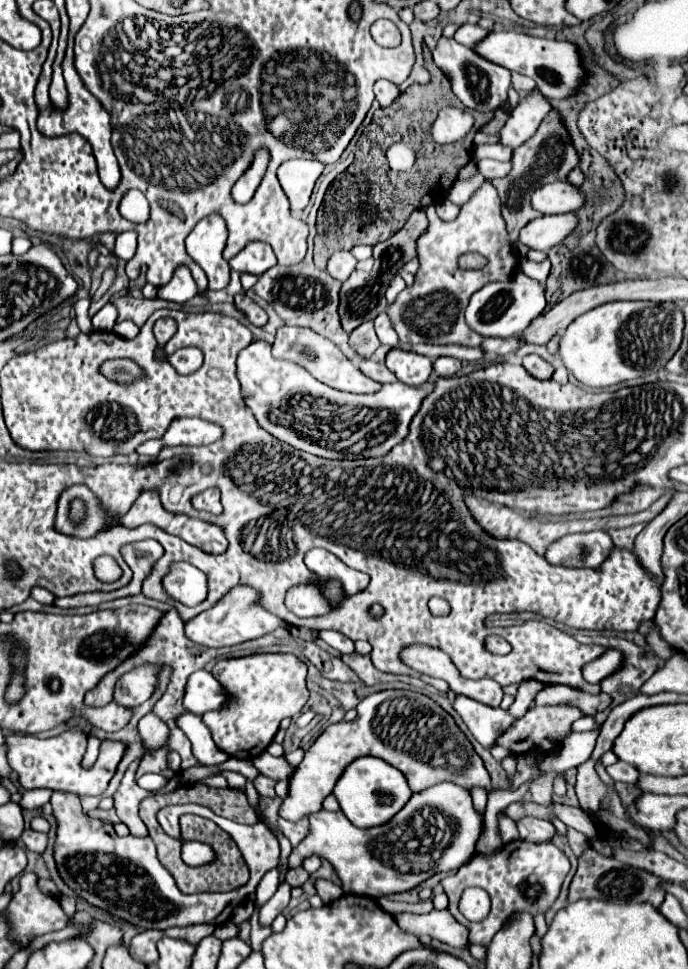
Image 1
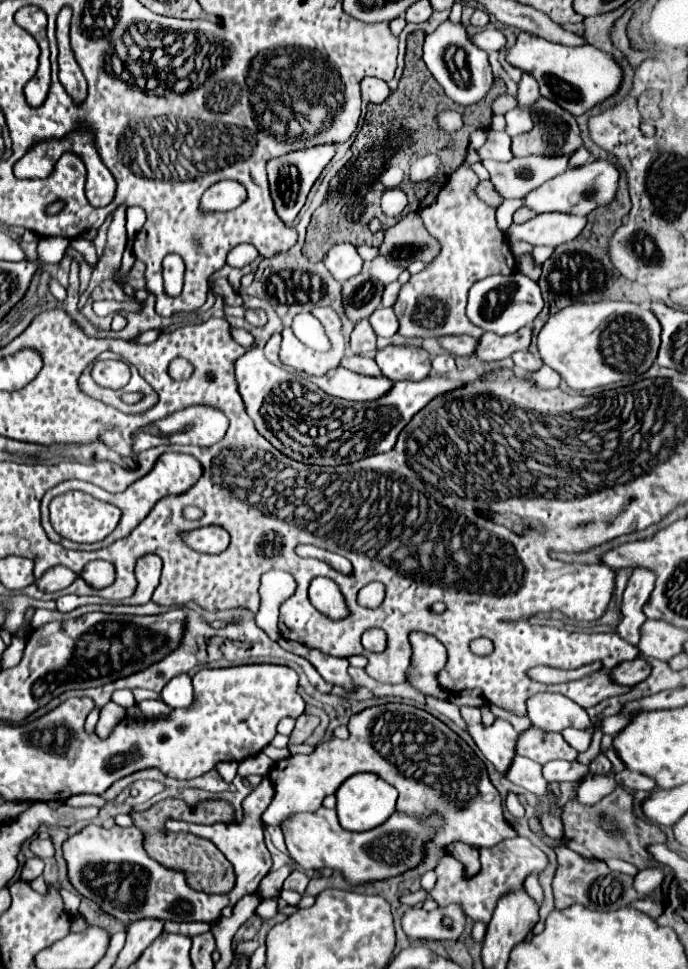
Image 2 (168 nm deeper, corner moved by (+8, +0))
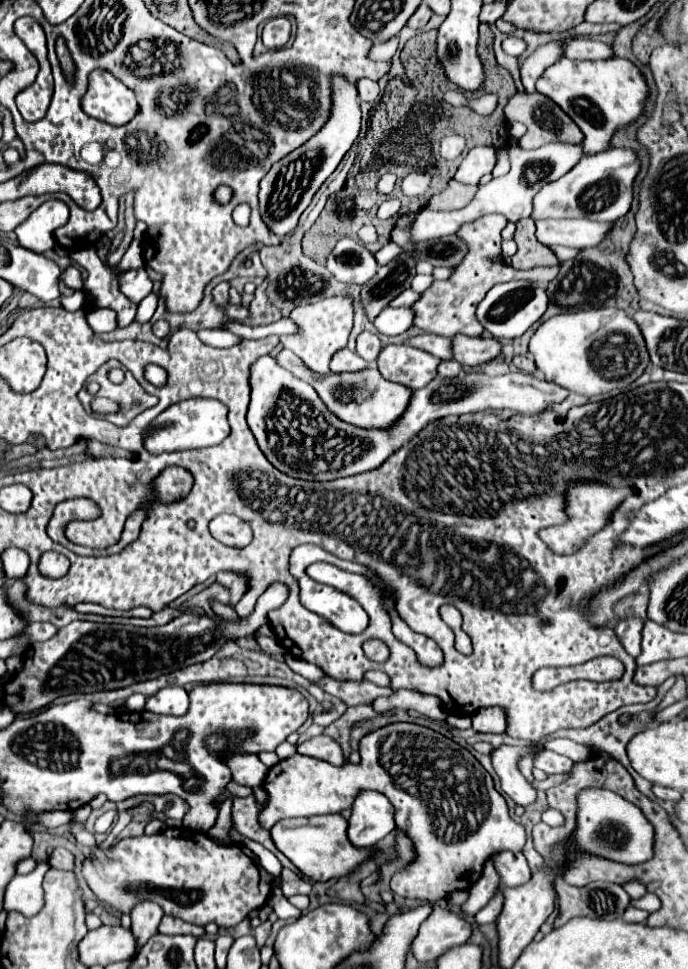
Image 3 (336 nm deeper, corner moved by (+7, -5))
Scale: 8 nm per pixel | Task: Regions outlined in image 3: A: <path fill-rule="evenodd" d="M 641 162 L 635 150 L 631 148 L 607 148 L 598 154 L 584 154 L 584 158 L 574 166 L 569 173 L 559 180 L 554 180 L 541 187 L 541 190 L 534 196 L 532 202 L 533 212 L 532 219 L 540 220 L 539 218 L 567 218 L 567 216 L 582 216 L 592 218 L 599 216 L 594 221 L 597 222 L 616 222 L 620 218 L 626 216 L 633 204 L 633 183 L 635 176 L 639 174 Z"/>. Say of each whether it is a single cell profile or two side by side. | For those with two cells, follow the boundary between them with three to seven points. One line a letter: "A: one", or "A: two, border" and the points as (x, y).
A: one

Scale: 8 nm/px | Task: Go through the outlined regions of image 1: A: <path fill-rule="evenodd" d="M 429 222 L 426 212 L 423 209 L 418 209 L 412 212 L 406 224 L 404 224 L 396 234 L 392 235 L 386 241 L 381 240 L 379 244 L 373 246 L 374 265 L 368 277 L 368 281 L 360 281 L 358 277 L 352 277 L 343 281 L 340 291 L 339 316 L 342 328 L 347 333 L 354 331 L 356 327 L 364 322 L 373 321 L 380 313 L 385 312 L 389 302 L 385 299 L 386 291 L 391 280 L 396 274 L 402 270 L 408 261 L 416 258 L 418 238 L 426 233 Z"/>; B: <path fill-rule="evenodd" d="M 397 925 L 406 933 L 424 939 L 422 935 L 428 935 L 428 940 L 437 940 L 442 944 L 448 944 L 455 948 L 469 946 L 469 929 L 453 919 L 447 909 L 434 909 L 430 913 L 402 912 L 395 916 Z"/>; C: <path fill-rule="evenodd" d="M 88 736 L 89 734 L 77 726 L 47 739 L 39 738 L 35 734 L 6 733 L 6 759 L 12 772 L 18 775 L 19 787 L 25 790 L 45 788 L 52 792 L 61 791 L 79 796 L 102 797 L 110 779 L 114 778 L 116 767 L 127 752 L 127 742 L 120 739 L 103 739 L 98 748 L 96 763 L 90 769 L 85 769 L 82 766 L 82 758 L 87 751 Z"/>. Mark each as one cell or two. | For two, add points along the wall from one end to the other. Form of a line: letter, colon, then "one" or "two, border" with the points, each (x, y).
A: one
B: one
C: one

